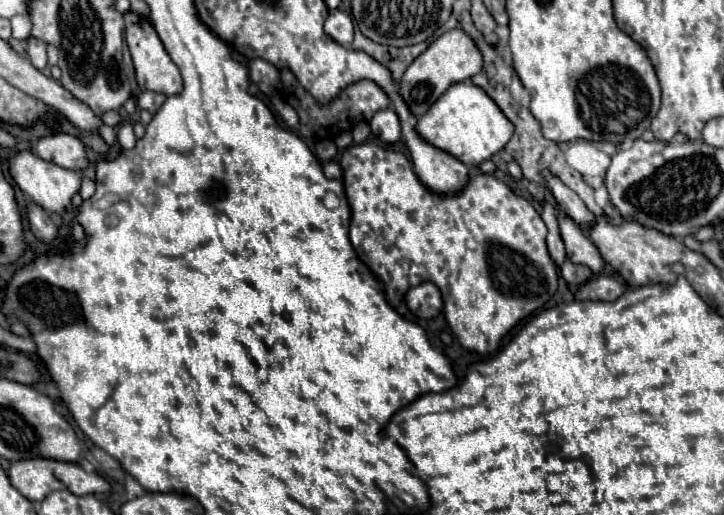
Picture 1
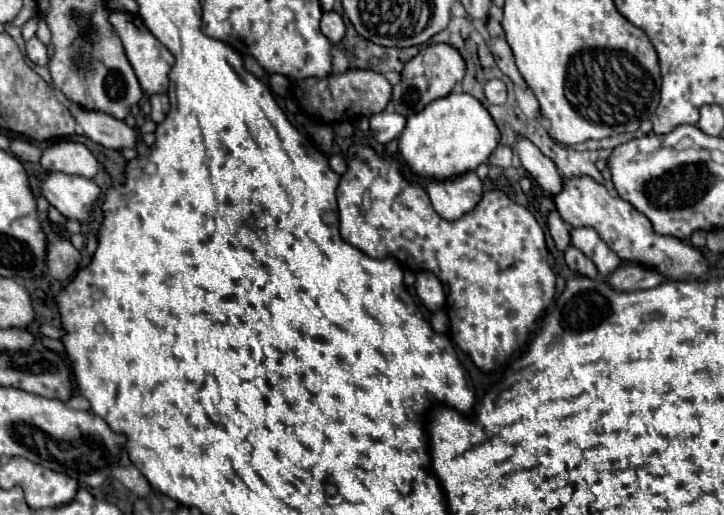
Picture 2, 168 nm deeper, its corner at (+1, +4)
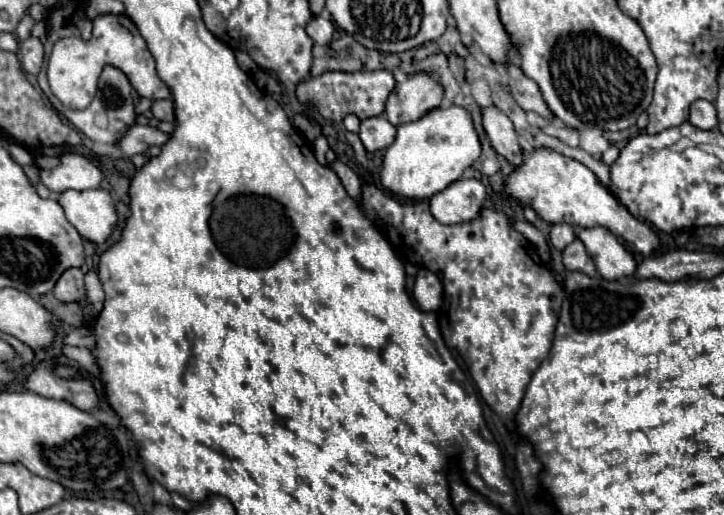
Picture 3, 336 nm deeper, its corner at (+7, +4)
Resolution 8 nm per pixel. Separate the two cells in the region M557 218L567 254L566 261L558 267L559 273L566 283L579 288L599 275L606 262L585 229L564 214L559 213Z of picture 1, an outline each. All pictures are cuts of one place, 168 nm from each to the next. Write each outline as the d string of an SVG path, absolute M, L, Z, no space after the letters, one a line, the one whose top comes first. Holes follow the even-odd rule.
M559 213L557 218L562 241L565 244L567 259L572 260L576 264L588 266L595 275L599 275L606 266L606 262L588 237L587 231L580 225L576 225L564 214Z
M566 259L558 269L561 277L566 280L566 283L575 285L577 288L585 285L589 280L595 277L595 274L588 266L576 264L569 259Z

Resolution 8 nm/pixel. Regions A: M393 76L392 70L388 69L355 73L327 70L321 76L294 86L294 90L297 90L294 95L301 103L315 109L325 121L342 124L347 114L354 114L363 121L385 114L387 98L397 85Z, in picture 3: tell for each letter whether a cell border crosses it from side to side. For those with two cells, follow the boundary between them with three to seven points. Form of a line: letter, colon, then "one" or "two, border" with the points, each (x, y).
A: one

